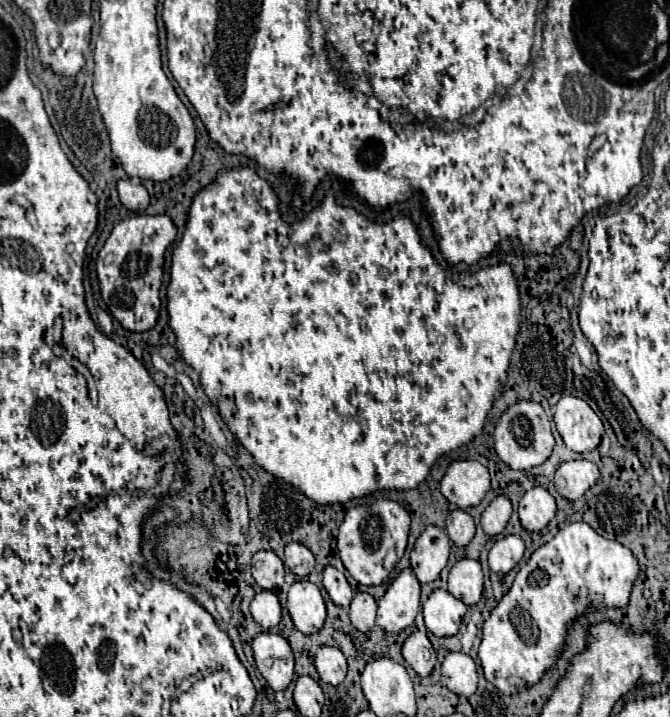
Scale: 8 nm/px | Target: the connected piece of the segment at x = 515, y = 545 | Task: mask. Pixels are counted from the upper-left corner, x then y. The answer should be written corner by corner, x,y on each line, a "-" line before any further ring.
519,535
499,537
489,551
489,567
495,573
509,573
523,557
525,545

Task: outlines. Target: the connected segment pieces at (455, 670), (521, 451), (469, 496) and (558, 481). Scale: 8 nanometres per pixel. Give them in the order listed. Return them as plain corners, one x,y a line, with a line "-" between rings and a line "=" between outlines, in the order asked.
449,651
441,663
441,681
455,695
473,695
477,691
477,669
463,651
=
521,399
513,403
497,419
493,439
495,439
495,451
499,459
511,469
531,469
535,465
541,465
551,455
551,449
555,445
551,423
549,423
549,417
545,415
545,409
541,407
541,403
531,399
=
469,459
451,461
441,479
443,497
461,509
479,505
487,489
489,489
487,467
=
573,459
559,465
555,473
555,487
565,499
579,499
589,487
599,479
599,469
595,463
585,459

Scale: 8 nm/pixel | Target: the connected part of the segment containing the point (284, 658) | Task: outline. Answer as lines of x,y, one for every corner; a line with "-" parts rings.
259,633
253,639
253,655
257,669
271,689
283,691
293,679
293,651
281,635

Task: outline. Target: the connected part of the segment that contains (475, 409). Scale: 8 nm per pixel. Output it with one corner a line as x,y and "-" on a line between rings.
239,167
239,169
231,169
231,171
221,171
217,181
213,185
209,185
207,189
199,191
193,199
193,205
189,209
189,219
187,219
187,229
179,241
179,245
175,247
173,251
173,265
171,265
171,283
169,283
169,289
167,289
167,297
169,297
169,303
167,303
167,311
169,311
169,327
175,331
177,335
177,347
181,351
181,357
199,373
199,379
205,387
205,395
211,399
211,403
219,403
219,399
225,399
225,397
233,397
235,403
237,403
237,413
227,421
229,429
237,435
237,439
247,447
247,451
253,455
253,459
267,471
271,471
275,477
281,477
283,481
291,483
293,487
297,487
301,493
305,493
309,499
317,501
317,503
345,503
353,497
363,497
363,495
369,495
373,493
375,489
413,489
417,487
421,481
425,481
425,477
429,475
433,463
445,453
445,451
451,451
451,449
457,449
457,447
463,447
467,445
477,433
481,433
483,429
483,423
485,423
485,417
493,405
495,399
501,397
503,393
503,387
505,387
505,381
507,381
507,367
509,367
509,361
511,361
511,351
513,351
513,345
515,345
515,337
517,337
517,331
519,331
519,289
517,289
517,283
515,283
515,277
511,273
511,267
509,265
497,265
497,267
487,267
487,269
481,269
481,277
477,279
477,285
467,289
467,287
459,287
455,285
453,281
449,281
445,277
445,271
437,265
437,261
433,259
431,251
421,243
419,239
419,233
415,229
415,225
409,221
409,217
403,217
399,215
397,219
393,219
391,223
387,225
377,225
377,223
371,223
367,221
363,215
359,215
355,209
349,209
349,207
339,207
335,203
335,197
333,193
327,193
325,201
321,203
321,207
313,209
313,213
309,213
307,217
303,218
301,223
297,225
285,225
281,221
280,211
277,211
277,197
275,193
271,191
269,183
263,181
261,177
257,177
257,173
249,167

